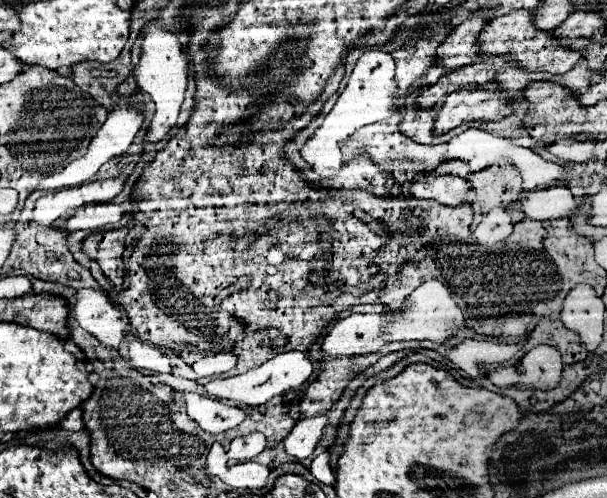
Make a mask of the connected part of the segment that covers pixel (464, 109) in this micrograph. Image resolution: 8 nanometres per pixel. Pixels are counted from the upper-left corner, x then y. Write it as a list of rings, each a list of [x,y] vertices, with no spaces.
[[[488,81],[474,89],[458,89],[444,99],[434,131],[438,135],[446,133],[462,125],[462,121],[500,121],[516,109],[518,103],[508,99],[508,91],[496,81]]]

